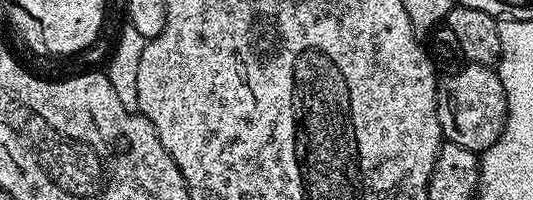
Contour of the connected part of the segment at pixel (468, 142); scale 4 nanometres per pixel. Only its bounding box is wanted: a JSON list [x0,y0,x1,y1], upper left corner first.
[437,63,507,155]

